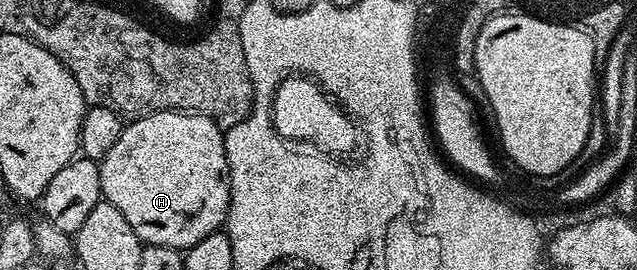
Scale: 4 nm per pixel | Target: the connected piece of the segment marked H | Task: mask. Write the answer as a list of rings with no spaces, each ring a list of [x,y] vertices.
[[[157,109],[154,110],[153,114],[134,118],[130,123],[133,124],[130,127],[128,124],[122,130],[119,141],[115,141],[115,145],[111,145],[111,149],[99,163],[101,168],[101,194],[104,202],[115,205],[115,209],[119,209],[119,213],[123,213],[123,217],[127,217],[127,225],[131,225],[131,229],[135,229],[135,233],[141,238],[142,244],[171,245],[172,247],[188,249],[195,246],[199,241],[203,241],[203,237],[211,237],[211,233],[222,230],[226,226],[229,217],[229,198],[231,197],[229,162],[225,152],[225,136],[222,128],[218,127],[206,115],[172,109]]]

